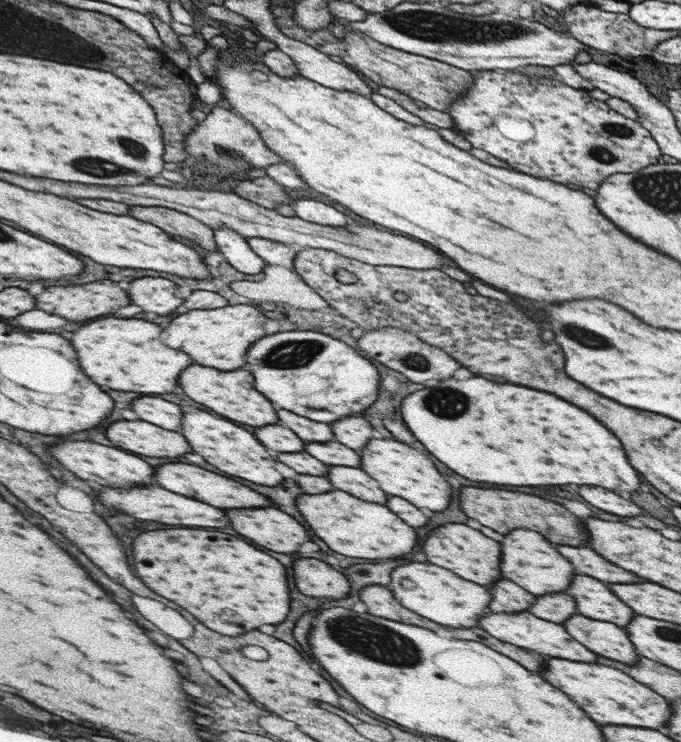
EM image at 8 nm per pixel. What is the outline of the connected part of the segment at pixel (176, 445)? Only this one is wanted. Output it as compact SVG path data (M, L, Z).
M120 420L106 428L106 438L124 450L132 450L134 454L152 456L152 458L176 458L192 452L186 438L178 432L170 432L158 428L150 422L142 420Z

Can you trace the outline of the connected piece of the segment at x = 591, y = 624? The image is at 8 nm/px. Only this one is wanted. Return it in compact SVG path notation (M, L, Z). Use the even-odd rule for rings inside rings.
M574 614L564 622L565 629L578 643L582 643L597 655L623 662L638 664L639 655L630 642L625 629L611 622L590 620Z

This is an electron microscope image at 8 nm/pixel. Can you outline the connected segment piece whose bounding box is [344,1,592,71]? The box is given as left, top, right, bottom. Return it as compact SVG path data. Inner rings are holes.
M410 1L401 2L398 6L381 13L368 13L366 20L360 22L347 21L344 30L357 30L384 46L432 58L467 71L472 69L512 71L520 70L528 65L553 67L558 64L569 64L580 50L589 52L592 49L584 43L578 42L571 34L566 35L558 30L550 29L532 18L509 16L499 13L497 10L484 16L472 16L438 8L432 3L412 4Z

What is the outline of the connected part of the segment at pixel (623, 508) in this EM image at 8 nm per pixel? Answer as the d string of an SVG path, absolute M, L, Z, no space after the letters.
M580 486L578 494L592 506L604 512L610 512L610 514L618 514L618 516L640 516L642 514L643 508L635 502L624 500L618 494L604 490L600 486Z

